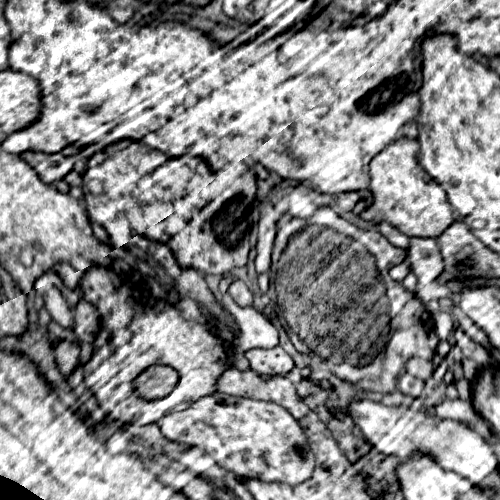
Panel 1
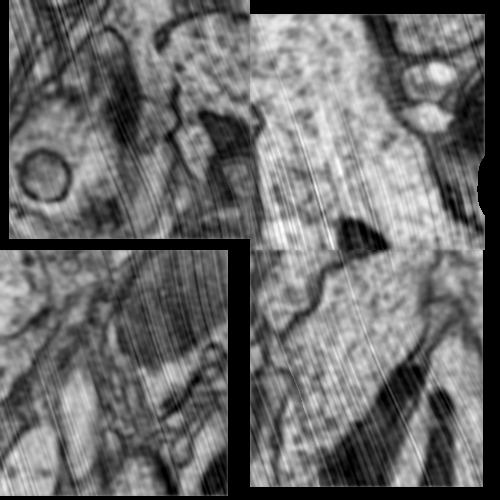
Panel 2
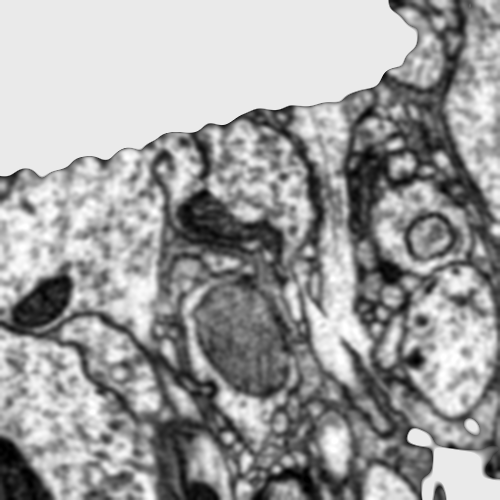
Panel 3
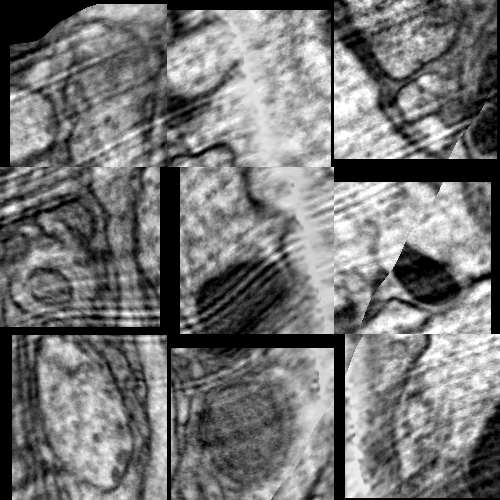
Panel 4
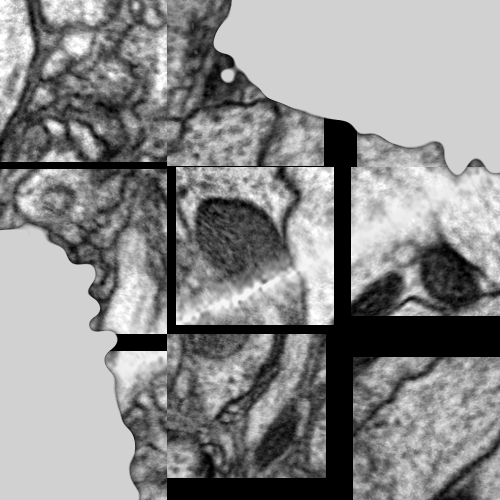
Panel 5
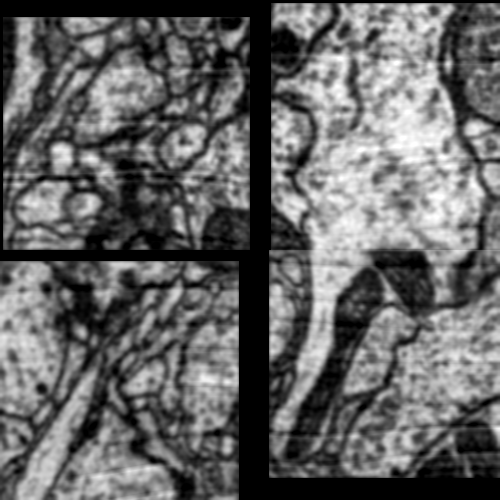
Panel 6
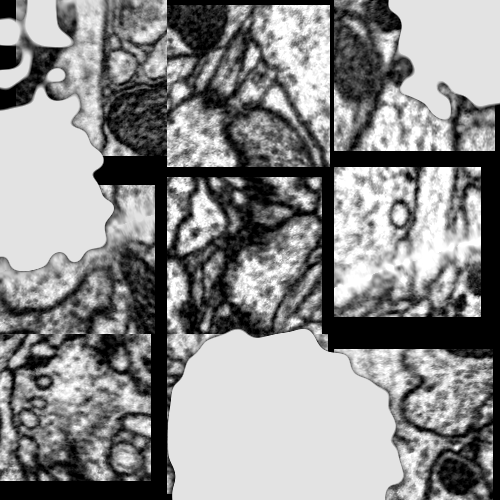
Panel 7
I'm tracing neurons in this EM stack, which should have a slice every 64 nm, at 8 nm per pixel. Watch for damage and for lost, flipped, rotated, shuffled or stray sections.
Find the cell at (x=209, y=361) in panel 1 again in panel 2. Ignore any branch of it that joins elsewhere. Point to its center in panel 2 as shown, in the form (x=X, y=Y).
(x=85, y=132)

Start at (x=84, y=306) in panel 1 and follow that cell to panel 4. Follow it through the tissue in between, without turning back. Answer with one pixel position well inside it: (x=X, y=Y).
(x=51, y=226)

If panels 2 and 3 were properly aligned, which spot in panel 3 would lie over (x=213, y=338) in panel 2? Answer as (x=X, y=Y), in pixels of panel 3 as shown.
(x=210, y=376)

